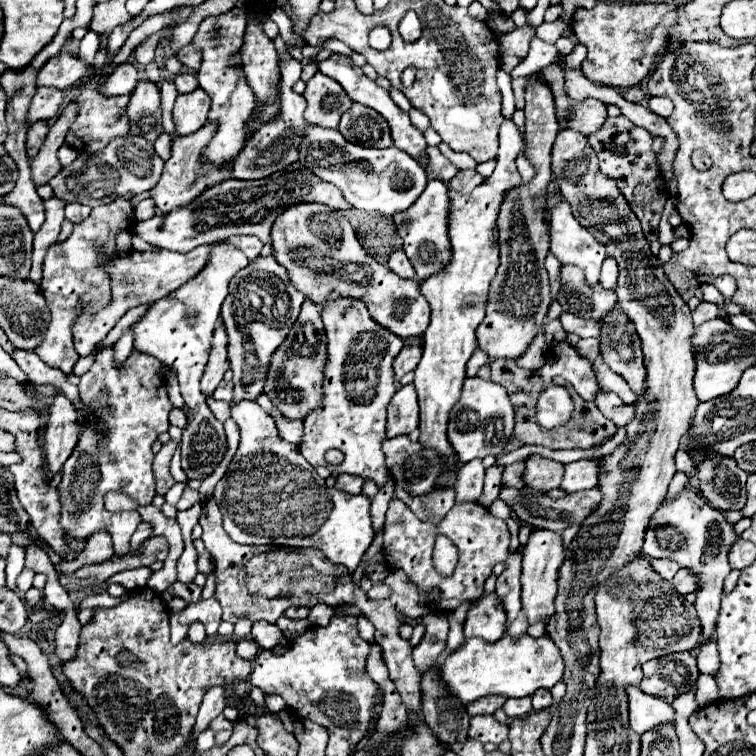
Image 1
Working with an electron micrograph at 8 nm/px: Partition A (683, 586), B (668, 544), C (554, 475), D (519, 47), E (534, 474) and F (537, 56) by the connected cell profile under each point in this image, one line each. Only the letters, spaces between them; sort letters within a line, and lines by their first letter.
A
B
C E
D
F

